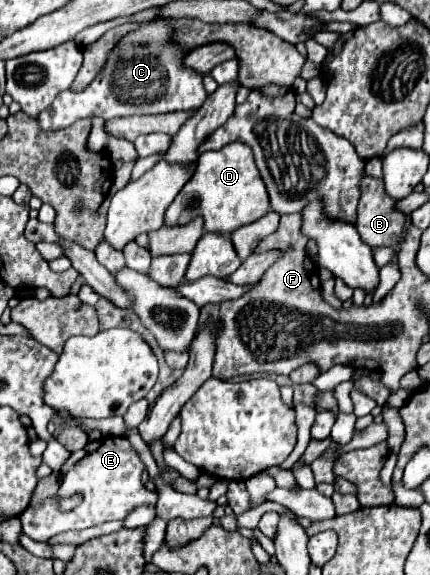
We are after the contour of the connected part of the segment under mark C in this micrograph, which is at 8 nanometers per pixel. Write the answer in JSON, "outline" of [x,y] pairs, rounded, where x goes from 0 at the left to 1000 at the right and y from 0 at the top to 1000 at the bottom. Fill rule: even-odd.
{"outline":[[[365,31],[365,38],[295,59],[253,94],[253,104],[235,122],[235,129],[193,160],[151,157],[128,170],[128,181],[119,181],[109,191],[91,198],[95,223],[142,226],[188,205],[216,205],[216,202],[258,209],[258,205],[314,202],[314,198],[458,191],[481,170],[481,160],[472,153],[472,136],[458,125],[421,115],[430,90],[388,77],[388,66],[398,59],[388,38],[398,35]],[[333,191],[365,191],[365,195],[333,195]]]}

